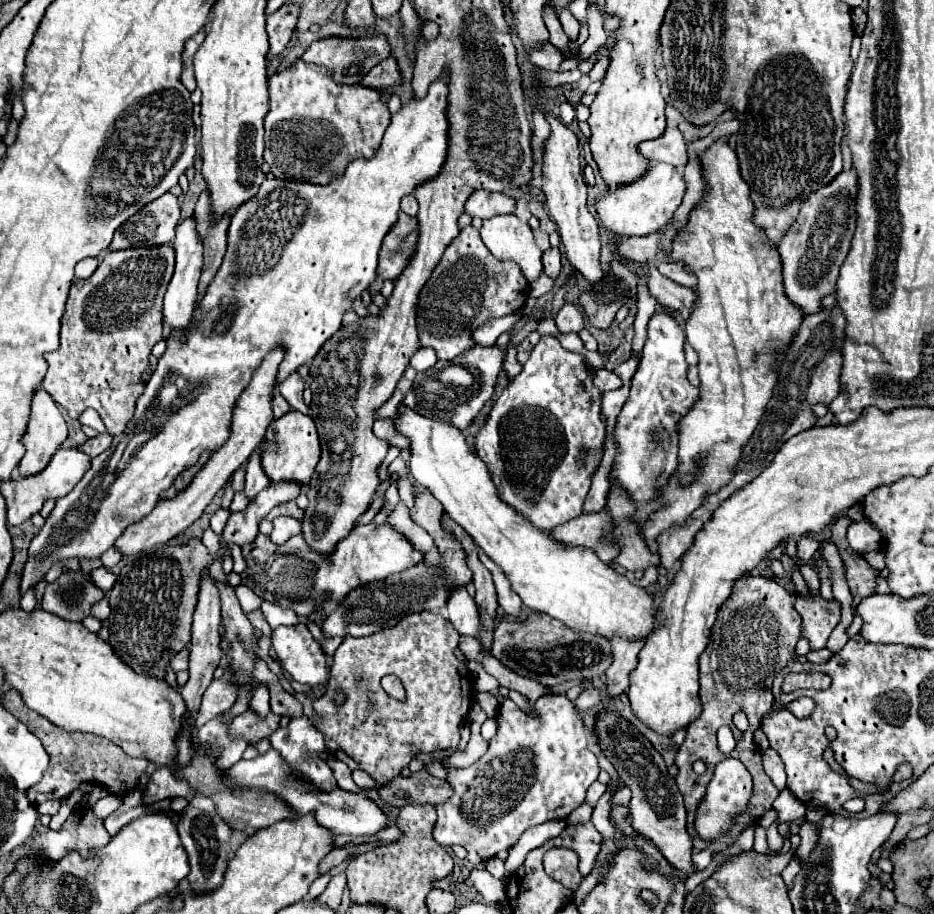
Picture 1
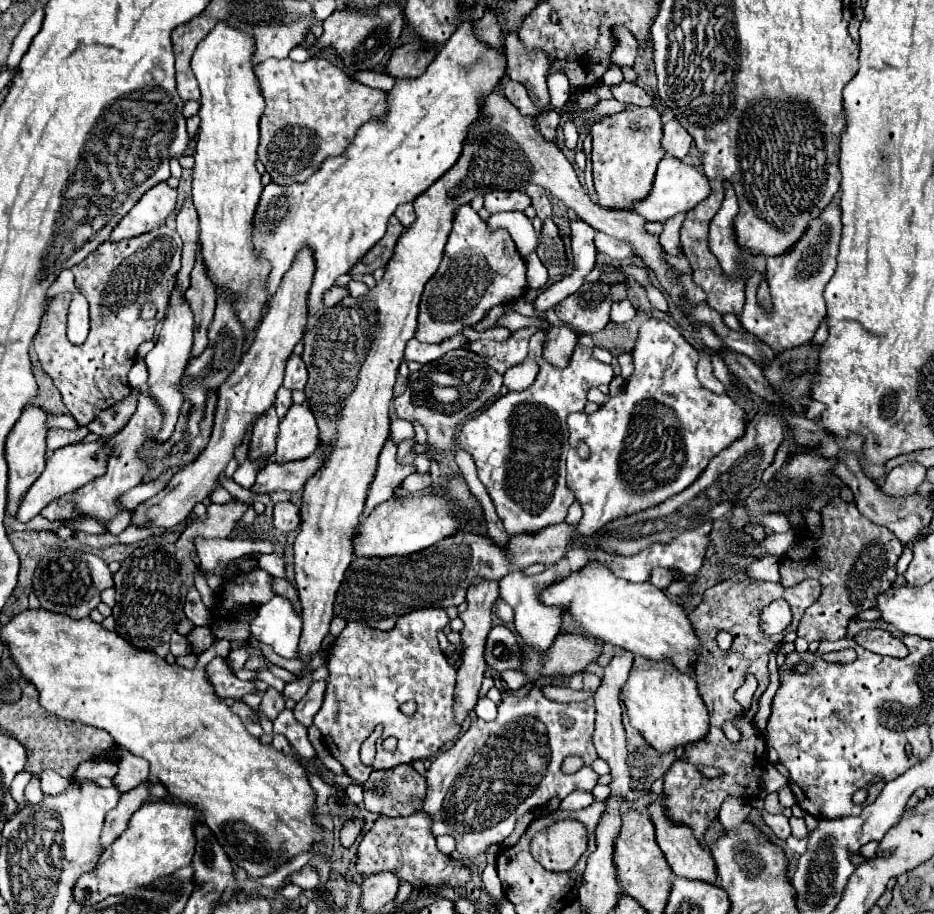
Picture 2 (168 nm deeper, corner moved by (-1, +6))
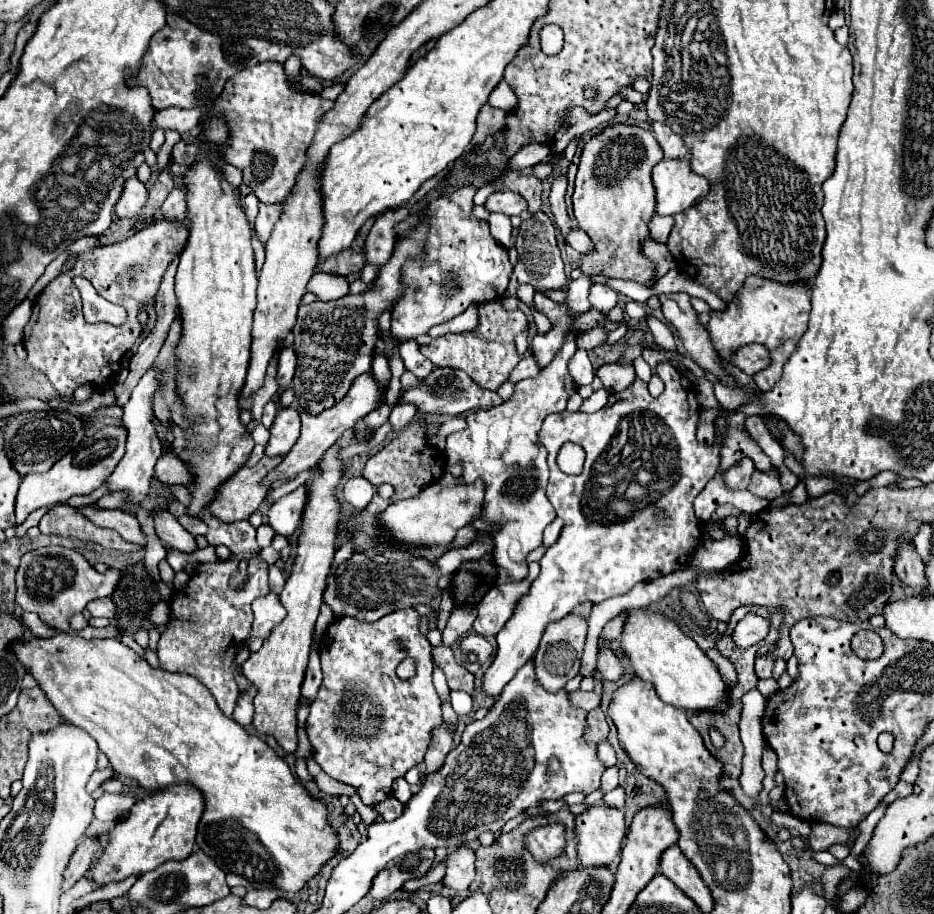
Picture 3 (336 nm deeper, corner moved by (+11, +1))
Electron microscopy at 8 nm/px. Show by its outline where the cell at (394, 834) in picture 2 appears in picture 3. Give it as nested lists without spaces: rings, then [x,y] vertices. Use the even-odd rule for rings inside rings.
[[[460,846],[446,858],[444,866],[446,876],[442,878],[442,886],[454,892],[466,892],[474,880],[474,850]]]

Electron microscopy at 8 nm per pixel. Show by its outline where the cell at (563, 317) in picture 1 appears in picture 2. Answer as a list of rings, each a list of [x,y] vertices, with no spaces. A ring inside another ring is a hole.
[[[550,327],[546,331],[546,341],[544,341],[544,359],[558,367],[558,369],[564,369],[570,361],[570,355],[572,355],[572,349],[576,347],[578,343],[578,337],[576,333],[572,333],[572,329],[568,327]]]

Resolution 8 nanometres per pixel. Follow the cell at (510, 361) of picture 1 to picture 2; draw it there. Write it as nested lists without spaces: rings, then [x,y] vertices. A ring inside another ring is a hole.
[[[526,359],[520,365],[510,367],[504,373],[504,385],[508,387],[508,391],[524,391],[528,389],[538,373],[538,363],[534,359]]]

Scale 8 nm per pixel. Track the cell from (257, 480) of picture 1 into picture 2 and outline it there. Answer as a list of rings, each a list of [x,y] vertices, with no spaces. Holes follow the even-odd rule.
[[[274,405],[264,411],[254,425],[254,431],[250,435],[250,459],[266,459],[276,449],[276,437],[278,437],[278,415]]]

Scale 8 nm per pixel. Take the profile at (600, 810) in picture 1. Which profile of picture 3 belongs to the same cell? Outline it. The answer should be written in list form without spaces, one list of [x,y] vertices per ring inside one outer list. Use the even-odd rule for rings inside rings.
[[[594,708],[588,712],[586,716],[586,732],[584,732],[584,740],[588,744],[598,746],[600,742],[606,742],[608,738],[608,724],[606,724],[606,716],[602,712],[602,708]]]

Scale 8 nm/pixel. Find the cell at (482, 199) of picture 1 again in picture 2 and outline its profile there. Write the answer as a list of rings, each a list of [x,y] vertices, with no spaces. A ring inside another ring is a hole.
[[[488,191],[484,195],[484,207],[490,213],[500,211],[524,211],[530,205],[530,197],[524,191]]]

